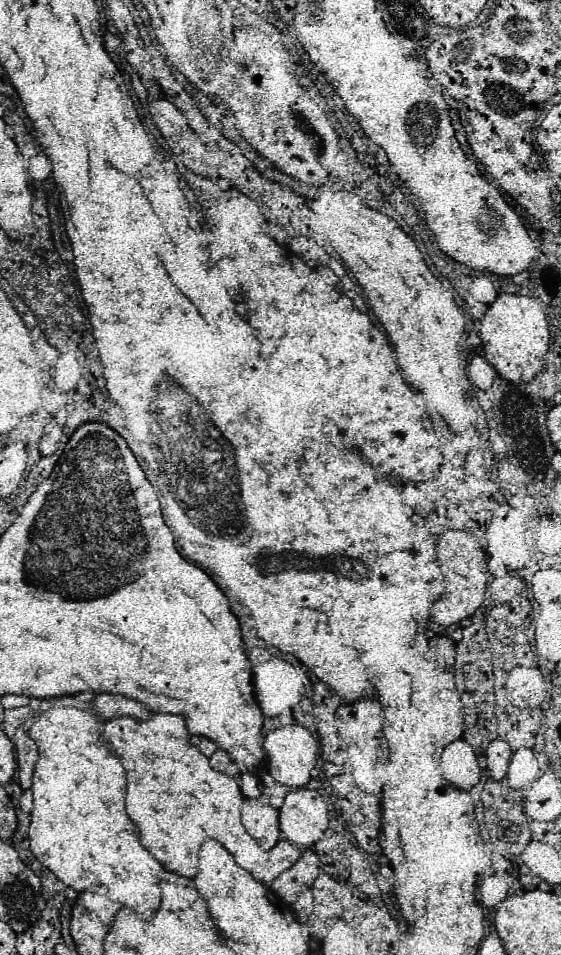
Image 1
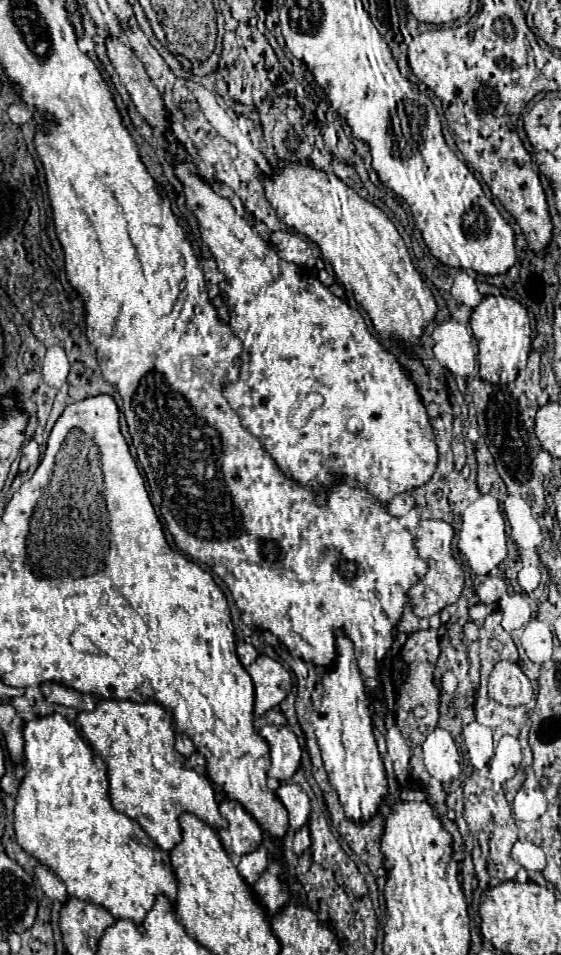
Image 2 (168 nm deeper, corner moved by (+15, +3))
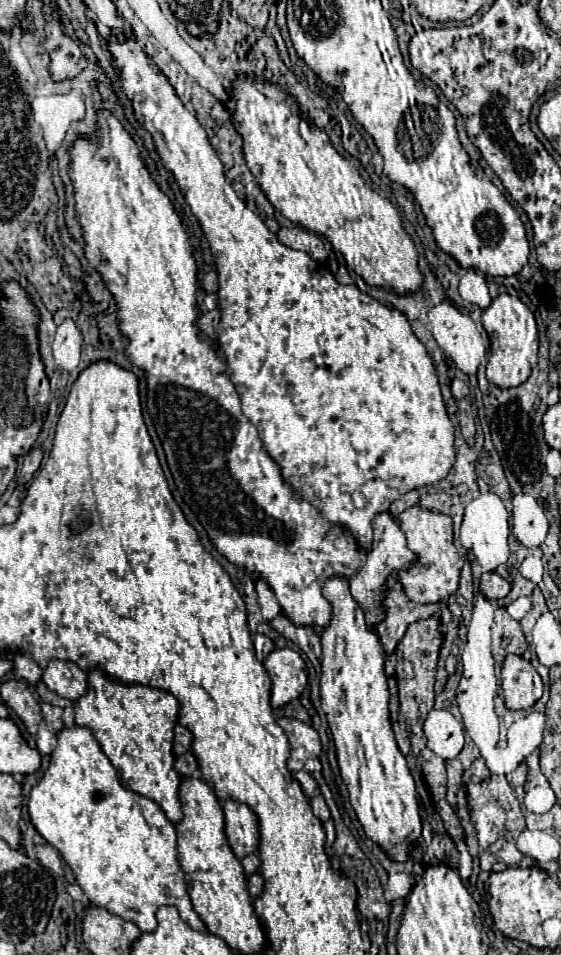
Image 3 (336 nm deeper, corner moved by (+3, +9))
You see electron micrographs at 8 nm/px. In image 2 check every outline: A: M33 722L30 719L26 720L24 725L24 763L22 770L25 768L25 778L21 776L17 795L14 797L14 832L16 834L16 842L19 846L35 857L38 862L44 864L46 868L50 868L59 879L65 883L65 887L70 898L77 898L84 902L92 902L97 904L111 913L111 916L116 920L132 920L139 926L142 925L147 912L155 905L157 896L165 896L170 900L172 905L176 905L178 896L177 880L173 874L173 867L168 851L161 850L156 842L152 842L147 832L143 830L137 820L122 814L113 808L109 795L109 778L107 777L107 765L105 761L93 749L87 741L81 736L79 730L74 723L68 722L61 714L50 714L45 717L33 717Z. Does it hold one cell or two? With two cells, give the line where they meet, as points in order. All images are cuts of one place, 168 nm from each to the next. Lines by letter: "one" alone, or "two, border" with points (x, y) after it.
A: one

